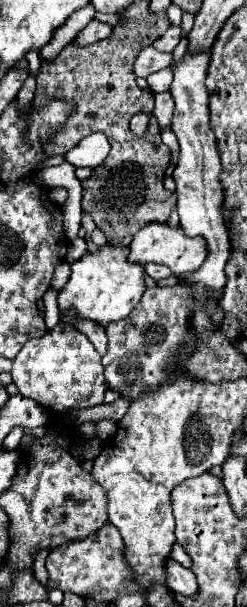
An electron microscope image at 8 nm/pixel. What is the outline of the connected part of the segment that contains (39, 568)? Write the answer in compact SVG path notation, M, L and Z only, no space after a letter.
M44 549L44 550L38 552L35 557L34 564L33 564L33 570L35 573L35 577L37 577L37 579L41 583L43 583L43 585L45 585L45 587L46 587L46 583L47 583L47 579L48 579L48 573L45 568L45 561L50 552L51 552L51 550L49 550L49 549Z

